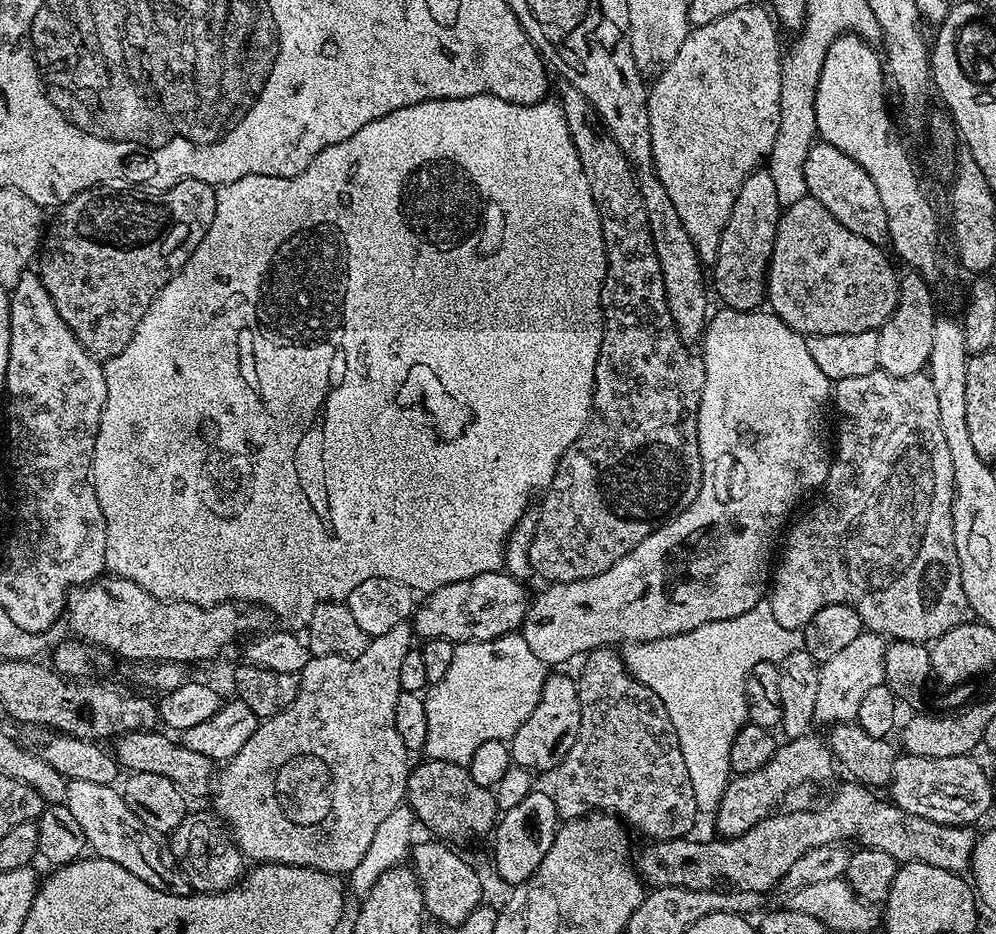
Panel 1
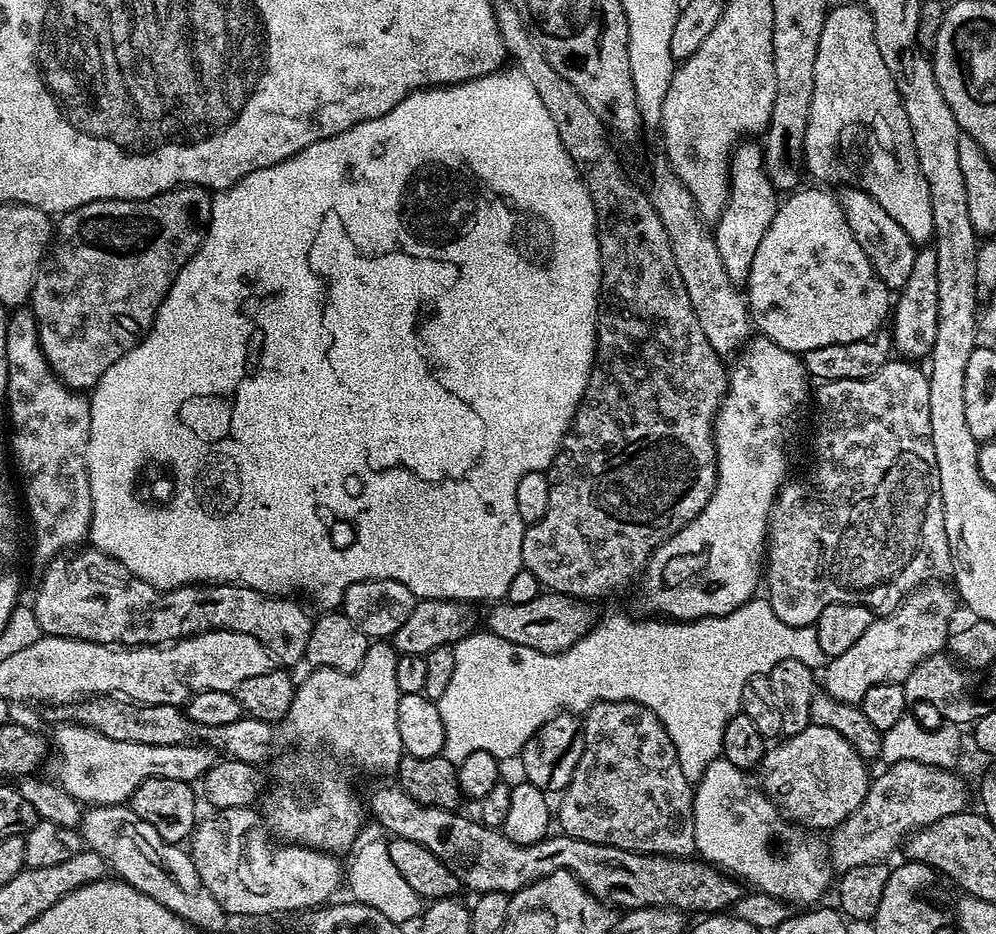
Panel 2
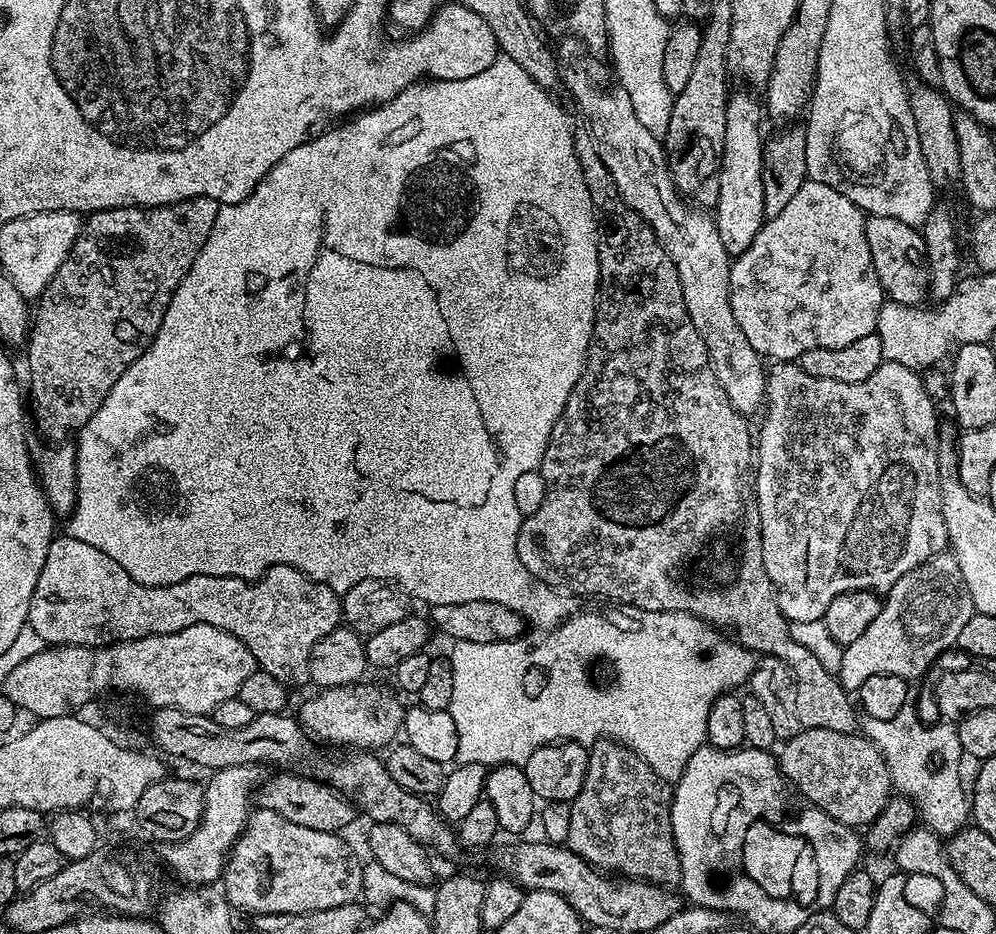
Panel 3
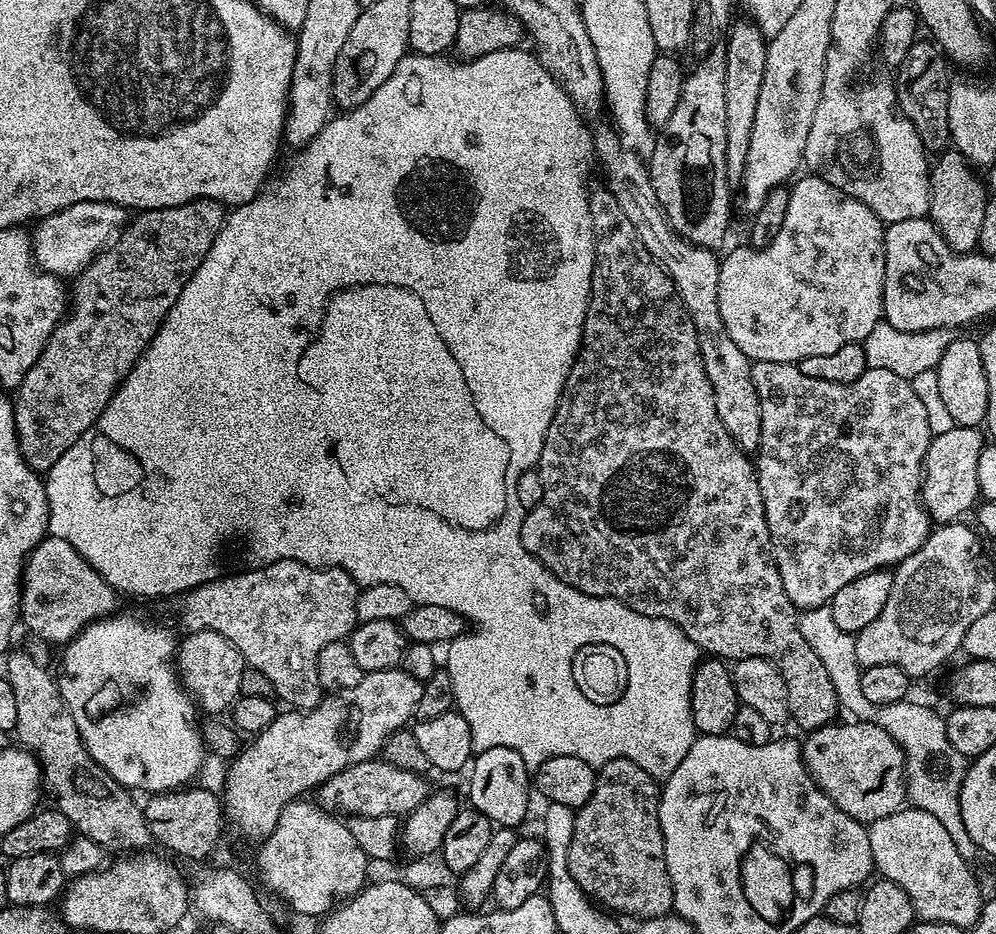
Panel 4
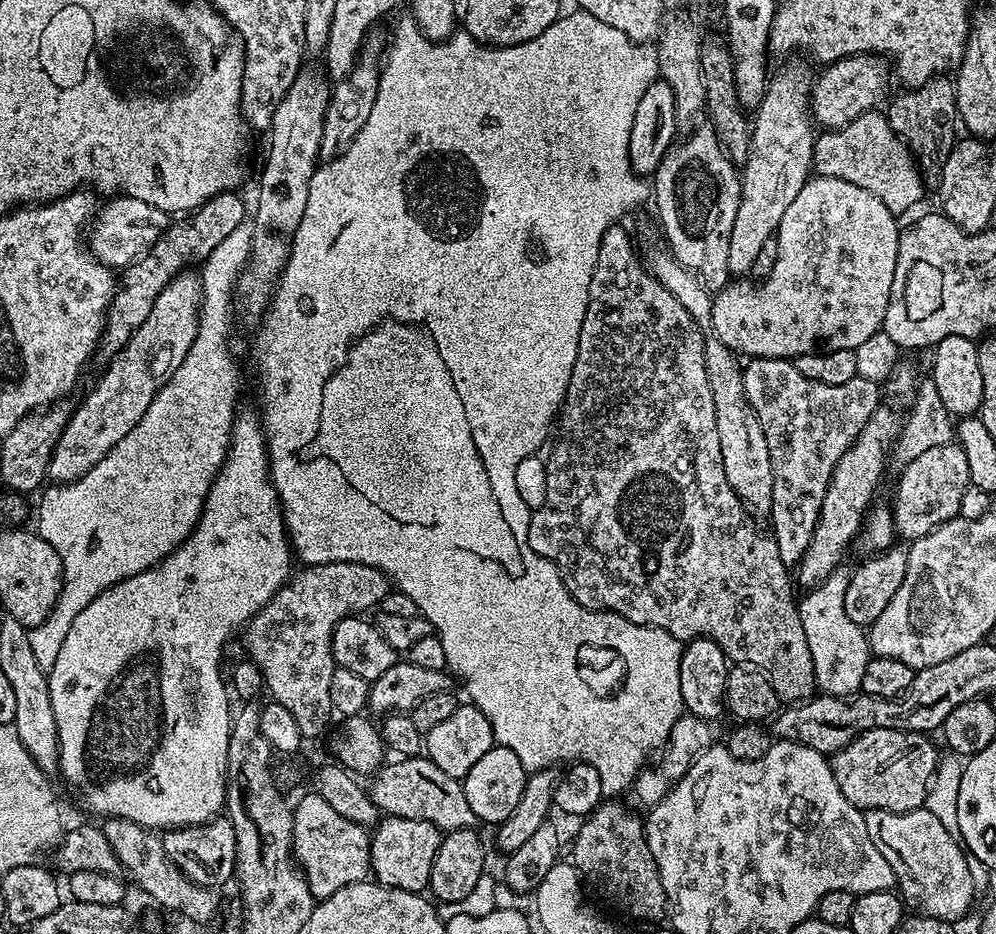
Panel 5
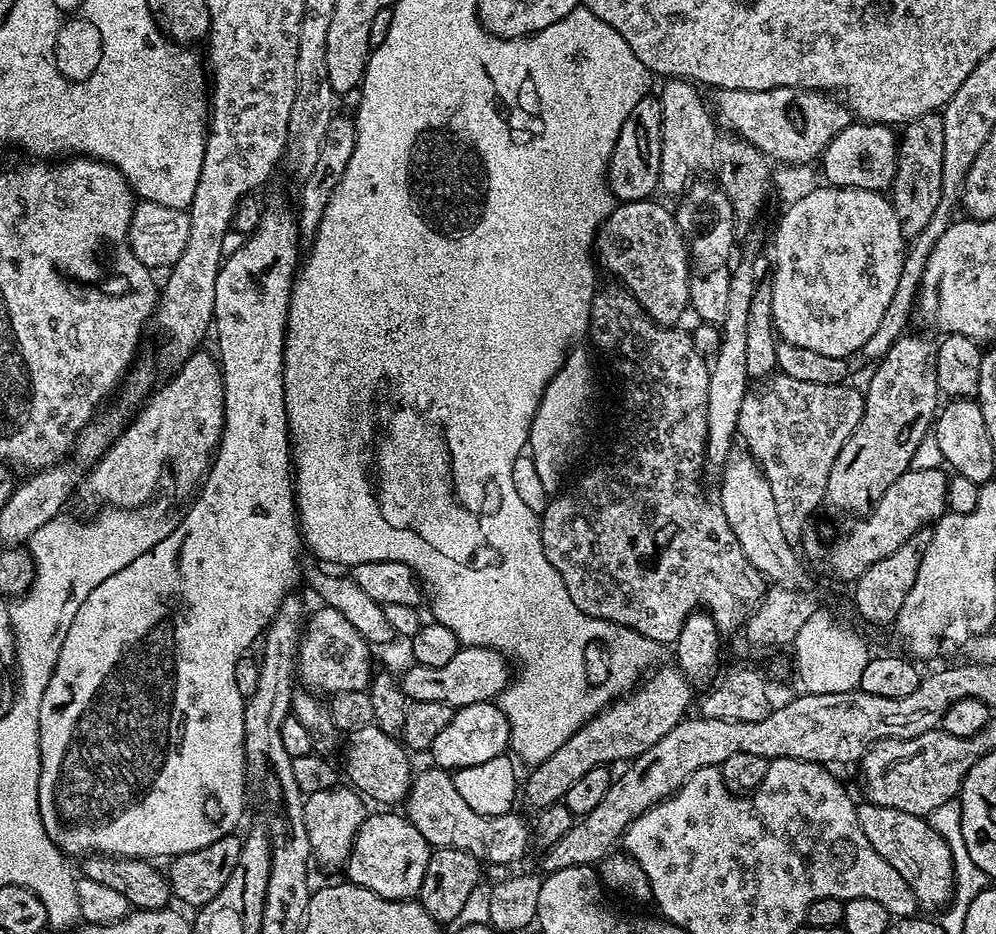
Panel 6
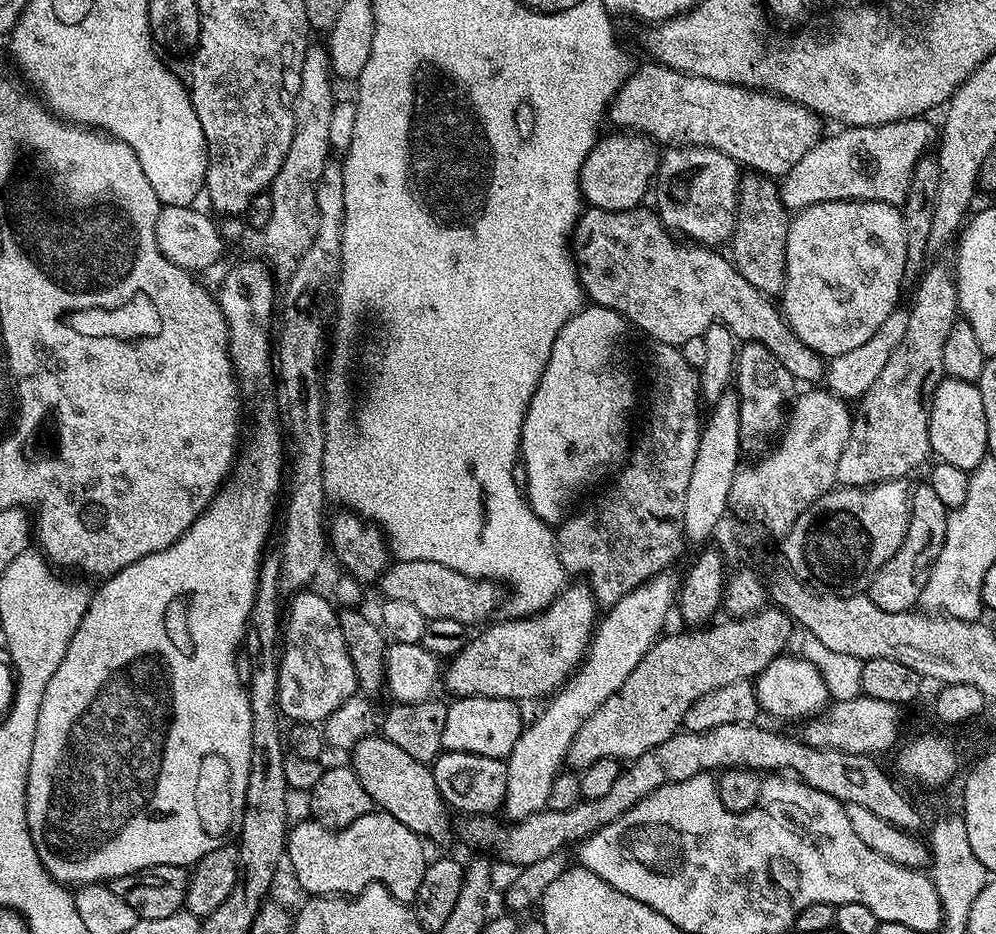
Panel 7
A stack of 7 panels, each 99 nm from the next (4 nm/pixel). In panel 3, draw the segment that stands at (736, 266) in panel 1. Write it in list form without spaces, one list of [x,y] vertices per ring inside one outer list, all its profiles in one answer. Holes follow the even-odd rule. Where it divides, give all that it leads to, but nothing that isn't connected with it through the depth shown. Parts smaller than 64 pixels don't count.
[[[733,91],[728,98],[728,105],[726,106],[726,138],[722,146],[722,154],[720,155],[720,177],[718,178],[718,202],[714,209],[714,219],[716,222],[716,229],[718,230],[718,238],[722,238],[722,246],[726,246],[729,257],[735,258],[740,256],[746,250],[750,250],[750,246],[754,242],[754,238],[758,238],[758,230],[764,225],[765,214],[762,206],[762,186],[764,185],[764,146],[766,143],[765,137],[760,137],[760,112],[762,116],[762,104],[755,100],[748,92]]]

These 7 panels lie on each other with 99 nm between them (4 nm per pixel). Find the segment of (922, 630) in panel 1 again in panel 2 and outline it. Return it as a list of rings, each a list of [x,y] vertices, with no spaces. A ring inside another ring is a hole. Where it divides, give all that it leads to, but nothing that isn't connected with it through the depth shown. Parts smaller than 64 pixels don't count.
[[[904,358],[888,361],[878,374],[861,380],[825,380],[815,389],[816,433],[812,436],[812,469],[801,480],[789,479],[781,484],[768,516],[766,541],[766,599],[774,614],[795,628],[815,625],[818,614],[831,604],[864,604],[873,614],[887,614],[915,588],[929,582],[940,582],[952,576],[952,555],[946,538],[946,522],[942,514],[942,494],[934,458],[934,442],[930,438],[930,386],[923,367]]]

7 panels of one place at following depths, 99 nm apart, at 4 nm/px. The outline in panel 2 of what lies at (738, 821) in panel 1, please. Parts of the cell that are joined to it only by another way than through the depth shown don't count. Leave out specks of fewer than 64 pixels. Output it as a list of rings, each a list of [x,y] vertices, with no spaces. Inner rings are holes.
[[[809,723],[806,730],[776,743],[780,742],[765,751],[758,773],[764,795],[780,809],[785,820],[808,830],[831,830],[862,806],[870,783],[869,765],[838,730]]]

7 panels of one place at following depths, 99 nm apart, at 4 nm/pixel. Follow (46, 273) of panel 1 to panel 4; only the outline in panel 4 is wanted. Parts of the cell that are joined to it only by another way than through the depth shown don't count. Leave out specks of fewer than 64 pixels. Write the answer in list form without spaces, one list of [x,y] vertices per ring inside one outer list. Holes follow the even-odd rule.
[[[191,200],[182,206],[149,208],[141,211],[139,214],[133,215],[128,223],[125,224],[123,232],[103,252],[99,252],[71,281],[70,307],[67,309],[64,319],[61,320],[59,326],[54,330],[52,337],[46,342],[38,362],[34,362],[34,366],[26,373],[19,388],[15,389],[14,399],[12,400],[16,437],[18,438],[20,453],[25,462],[35,472],[47,473],[48,468],[54,466],[54,462],[58,462],[58,458],[62,458],[62,454],[66,454],[66,450],[70,450],[70,446],[74,446],[74,442],[78,442],[78,438],[82,438],[82,434],[86,434],[86,430],[90,430],[90,426],[95,424],[101,410],[110,402],[110,398],[117,388],[120,387],[120,383],[124,381],[128,371],[140,361],[140,355],[148,349],[152,339],[155,338],[156,331],[160,329],[160,323],[164,321],[166,314],[174,306],[178,294],[182,294],[182,286],[186,286],[186,282],[192,277],[194,270],[198,270],[202,258],[206,258],[206,250],[210,250],[214,238],[219,234],[220,228],[224,225],[225,215],[225,205],[219,204],[216,200]]]

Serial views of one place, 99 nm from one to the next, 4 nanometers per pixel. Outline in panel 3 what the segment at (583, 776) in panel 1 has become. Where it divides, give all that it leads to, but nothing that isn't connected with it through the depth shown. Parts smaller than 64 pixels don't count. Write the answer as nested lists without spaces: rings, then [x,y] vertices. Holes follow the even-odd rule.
[[[607,738],[597,740],[588,748],[588,765],[582,790],[568,804],[570,830],[566,847],[605,874],[619,874],[633,880],[645,880],[661,886],[680,883],[680,855],[672,829],[672,789],[638,753]]]

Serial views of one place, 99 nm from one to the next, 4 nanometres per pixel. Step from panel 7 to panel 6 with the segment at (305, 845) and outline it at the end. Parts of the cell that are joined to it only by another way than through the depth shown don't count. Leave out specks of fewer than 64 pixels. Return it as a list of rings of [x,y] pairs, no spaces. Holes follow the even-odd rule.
[[[392,810],[378,811],[382,812],[373,811],[364,819],[358,830],[352,852],[348,856],[347,879],[366,890],[374,890],[374,894],[387,900],[410,900],[419,897],[422,878],[426,874],[426,866],[430,862],[433,849],[426,842],[426,838],[422,838],[420,831],[403,815],[395,816]]]

